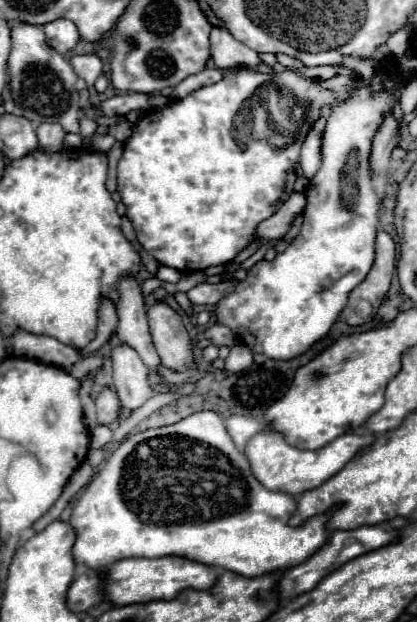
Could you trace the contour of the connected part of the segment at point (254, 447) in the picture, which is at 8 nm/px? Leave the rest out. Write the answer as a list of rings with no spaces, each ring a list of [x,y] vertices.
[[[263,431],[263,433],[255,435],[247,443],[245,455],[247,455],[249,463],[251,463],[251,469],[253,469],[255,477],[267,489],[285,491],[289,495],[297,495],[297,493],[303,493],[303,491],[319,487],[329,477],[339,473],[351,461],[351,457],[355,457],[355,453],[359,453],[367,445],[373,445],[375,439],[377,439],[377,435],[345,433],[345,435],[337,437],[333,443],[321,447],[319,451],[307,451],[307,449],[291,447],[289,443],[285,443],[285,437],[281,433],[277,433],[277,431]]]

